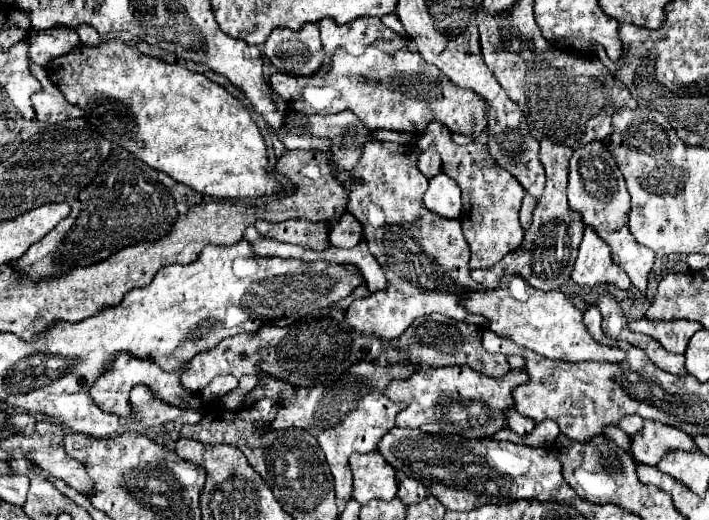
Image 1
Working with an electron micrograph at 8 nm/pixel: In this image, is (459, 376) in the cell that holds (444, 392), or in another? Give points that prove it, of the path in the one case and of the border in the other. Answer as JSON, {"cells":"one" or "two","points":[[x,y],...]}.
{"cells":"one","points":[[451,383]]}

